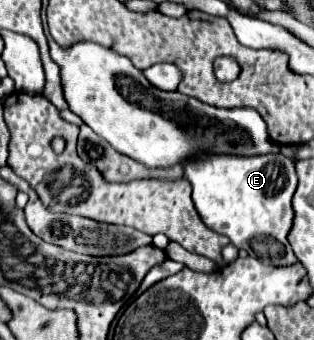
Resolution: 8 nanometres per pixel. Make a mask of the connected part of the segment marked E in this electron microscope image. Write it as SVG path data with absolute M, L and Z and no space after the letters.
M207 154L191 156L185 164L185 178L193 186L193 204L201 216L201 220L215 232L225 234L239 250L245 250L249 256L257 256L263 264L287 266L295 264L295 254L291 252L291 244L287 240L287 232L291 230L293 208L291 198L297 188L295 162L283 154L257 154L257 156L231 156L231 154Z

